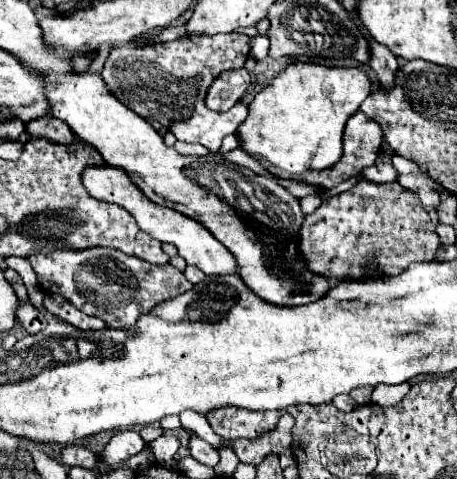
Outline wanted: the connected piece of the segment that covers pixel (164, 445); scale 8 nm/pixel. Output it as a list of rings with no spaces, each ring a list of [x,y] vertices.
[[[162,434],[160,438],[152,440],[150,446],[146,446],[146,448],[152,450],[152,454],[158,462],[172,462],[174,454],[180,448],[180,442],[178,442],[176,434]]]

